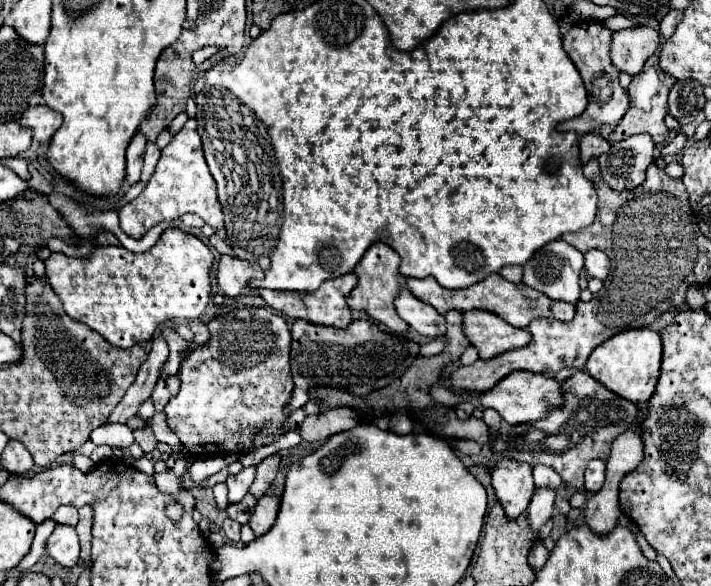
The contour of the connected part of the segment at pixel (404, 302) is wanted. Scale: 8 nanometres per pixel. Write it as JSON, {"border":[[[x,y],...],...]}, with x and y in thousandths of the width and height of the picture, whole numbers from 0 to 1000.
{"border":[[[567,483],[556,510],[556,527],[561,541],[586,568],[598,575],[623,575],[626,572],[626,541],[620,541],[606,520],[589,514]]]}

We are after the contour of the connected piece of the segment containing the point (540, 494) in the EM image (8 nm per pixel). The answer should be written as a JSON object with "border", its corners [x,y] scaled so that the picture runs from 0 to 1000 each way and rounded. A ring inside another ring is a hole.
{"border":[[[755,831],[752,834],[752,845],[744,858],[744,896],[752,906],[758,906],[764,899],[764,892],[775,882],[781,845],[783,845],[783,838],[775,831]]]}

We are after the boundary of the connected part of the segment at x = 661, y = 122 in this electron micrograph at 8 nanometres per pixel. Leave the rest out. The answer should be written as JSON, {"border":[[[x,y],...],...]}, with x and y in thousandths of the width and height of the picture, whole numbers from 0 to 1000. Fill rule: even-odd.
{"border":[[[910,108],[907,118],[893,128],[887,135],[887,145],[882,148],[882,162],[887,169],[885,176],[885,186],[879,193],[879,200],[873,203],[871,213],[859,217],[859,213],[848,213],[842,220],[842,230],[848,237],[854,237],[857,244],[868,244],[868,241],[876,241],[887,230],[899,230],[899,227],[913,227],[918,244],[927,247],[927,244],[935,244],[938,230],[941,230],[941,220],[935,217],[935,196],[938,196],[938,162],[941,162],[941,152],[947,148],[949,135],[938,125],[932,125],[924,108]]]}

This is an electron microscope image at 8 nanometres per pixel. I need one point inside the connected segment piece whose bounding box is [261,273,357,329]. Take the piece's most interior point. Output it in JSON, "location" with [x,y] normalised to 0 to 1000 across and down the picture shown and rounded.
{"location":[459,522]}

